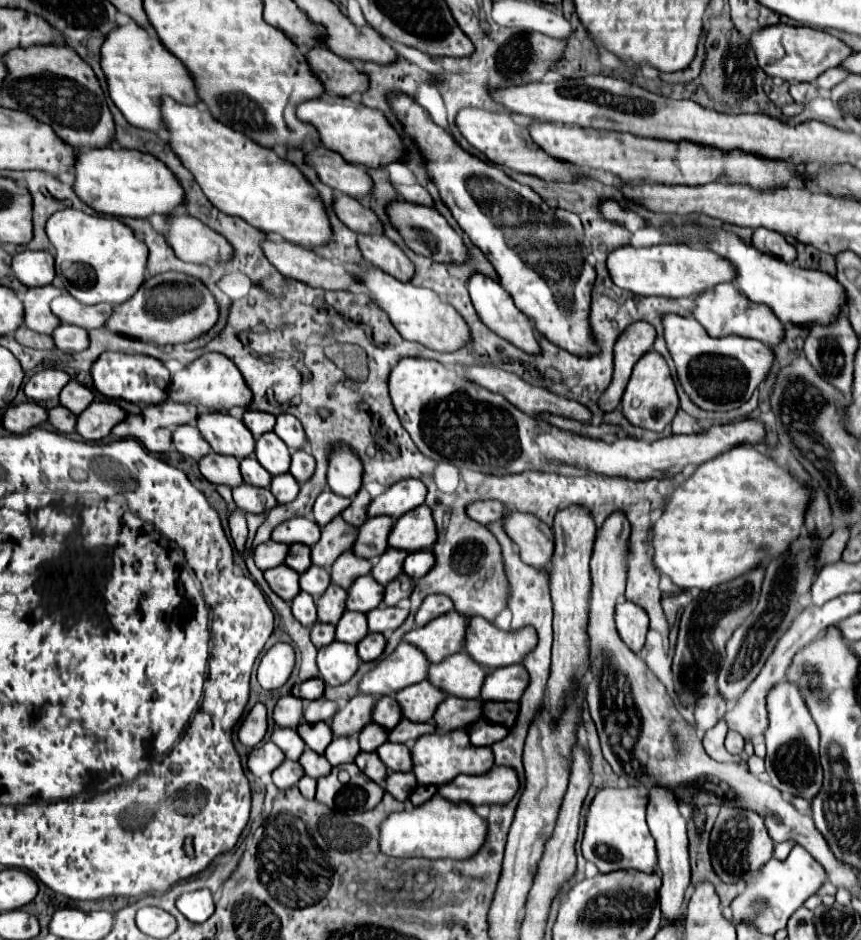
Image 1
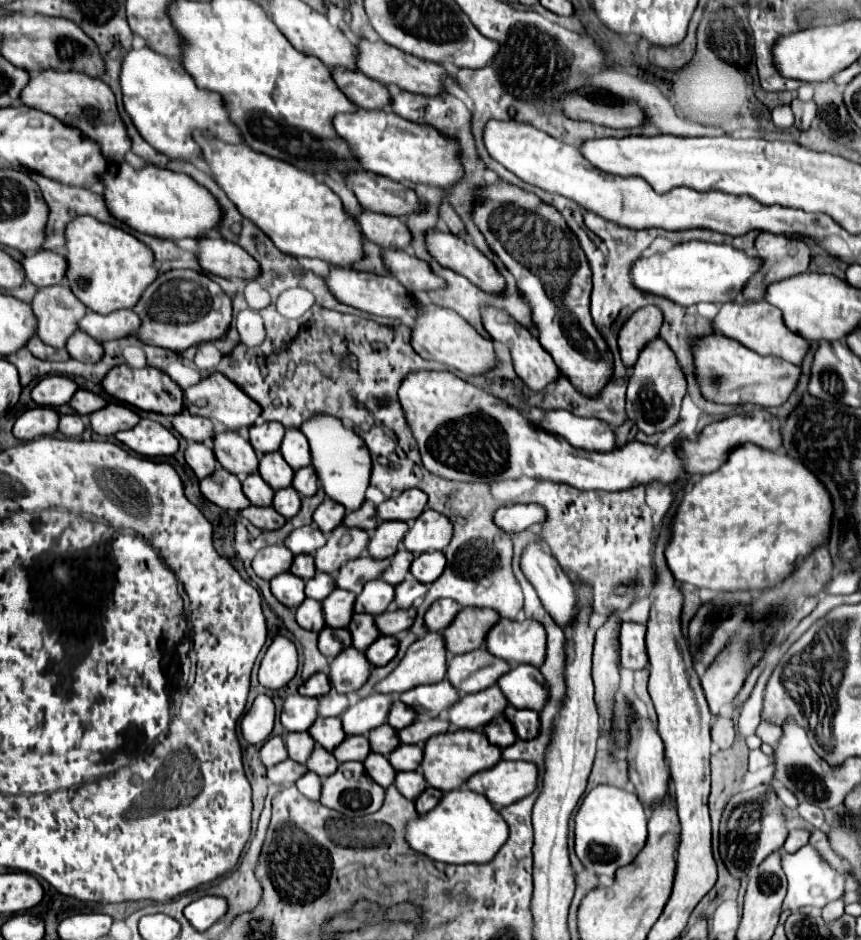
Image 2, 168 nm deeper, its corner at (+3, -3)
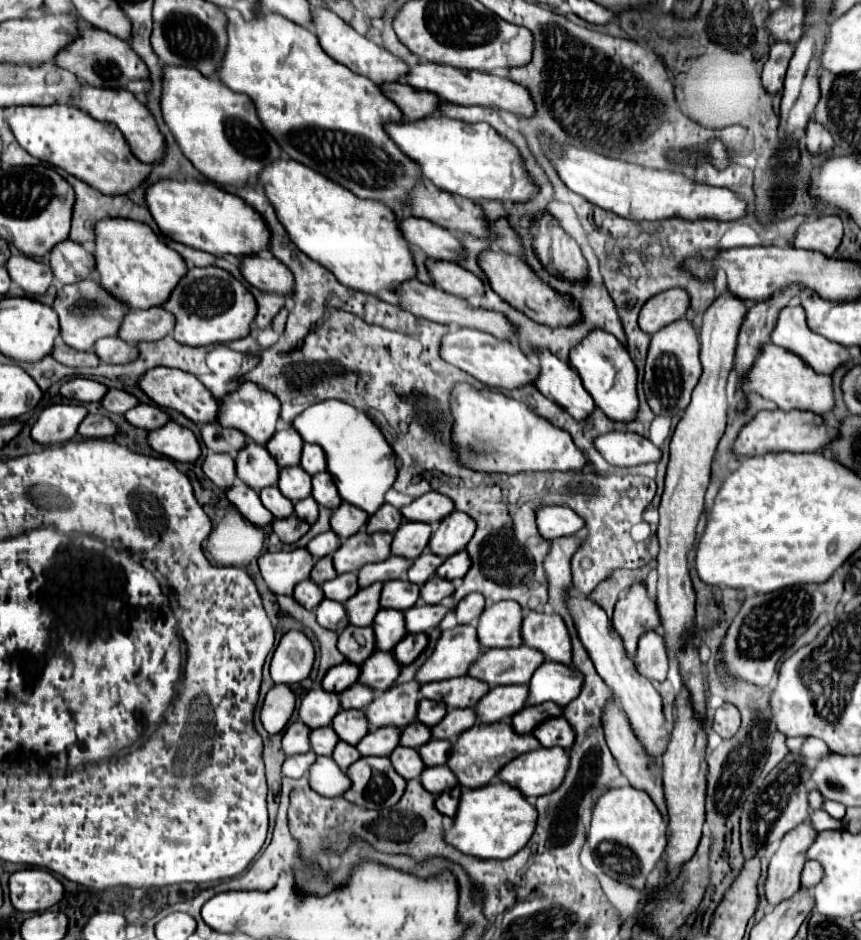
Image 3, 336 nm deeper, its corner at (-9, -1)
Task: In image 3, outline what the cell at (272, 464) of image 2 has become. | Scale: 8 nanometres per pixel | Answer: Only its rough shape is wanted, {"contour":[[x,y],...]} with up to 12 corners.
{"contour":[[301,466],[281,468],[277,486],[297,502],[311,494],[311,476]]}

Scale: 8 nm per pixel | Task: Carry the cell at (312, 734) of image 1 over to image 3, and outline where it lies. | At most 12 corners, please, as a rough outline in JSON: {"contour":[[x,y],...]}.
{"contour":[[343,710],[331,728],[339,740],[355,746],[365,734],[365,716]]}

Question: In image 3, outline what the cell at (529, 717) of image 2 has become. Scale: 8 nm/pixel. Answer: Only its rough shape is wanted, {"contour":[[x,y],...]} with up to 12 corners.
{"contour":[[565,718],[541,722],[533,736],[545,748],[573,744],[573,728]]}

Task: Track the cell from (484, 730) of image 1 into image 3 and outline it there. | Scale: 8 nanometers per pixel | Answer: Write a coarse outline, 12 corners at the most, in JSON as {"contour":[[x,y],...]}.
{"contour":[[525,706],[513,716],[517,734],[531,734],[545,718],[561,716],[561,706]]}

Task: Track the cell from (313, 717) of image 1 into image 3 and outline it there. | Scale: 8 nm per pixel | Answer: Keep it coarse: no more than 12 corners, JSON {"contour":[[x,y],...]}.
{"contour":[[349,686],[339,694],[343,710],[365,710],[373,700],[367,686]]}

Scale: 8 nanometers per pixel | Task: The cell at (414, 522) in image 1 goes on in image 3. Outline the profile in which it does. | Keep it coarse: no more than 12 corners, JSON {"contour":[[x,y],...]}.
{"contour":[[455,510],[439,522],[429,550],[447,558],[463,550],[475,522]]}

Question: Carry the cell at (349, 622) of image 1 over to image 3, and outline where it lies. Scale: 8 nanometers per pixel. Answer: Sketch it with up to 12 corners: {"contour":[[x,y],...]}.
{"contour":[[379,610],[375,648],[393,650],[407,634],[403,612]]}

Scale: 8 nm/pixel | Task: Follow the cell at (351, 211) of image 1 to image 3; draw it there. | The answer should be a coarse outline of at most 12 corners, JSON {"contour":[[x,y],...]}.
{"contour":[[425,218],[399,220],[409,246],[453,262],[461,252],[449,230]]}

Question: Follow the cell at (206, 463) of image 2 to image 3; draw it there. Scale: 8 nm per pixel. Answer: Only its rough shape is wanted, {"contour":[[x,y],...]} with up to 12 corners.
{"contour":[[209,452],[203,472],[225,490],[235,480],[231,454]]}

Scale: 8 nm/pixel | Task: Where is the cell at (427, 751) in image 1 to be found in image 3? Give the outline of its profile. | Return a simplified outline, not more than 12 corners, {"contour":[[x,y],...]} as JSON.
{"contour":[[511,724],[473,726],[453,742],[447,766],[479,788],[501,766],[539,746]]}

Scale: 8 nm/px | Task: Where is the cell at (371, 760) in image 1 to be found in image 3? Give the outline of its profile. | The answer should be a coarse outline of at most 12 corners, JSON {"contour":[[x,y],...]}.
{"contour":[[397,746],[389,756],[395,772],[413,780],[425,764],[417,750]]}

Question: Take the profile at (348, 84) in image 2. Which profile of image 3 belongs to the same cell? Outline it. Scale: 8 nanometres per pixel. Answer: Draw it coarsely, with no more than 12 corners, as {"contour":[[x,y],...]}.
{"contour":[[403,82],[379,88],[403,118],[427,118],[439,102],[435,94]]}

